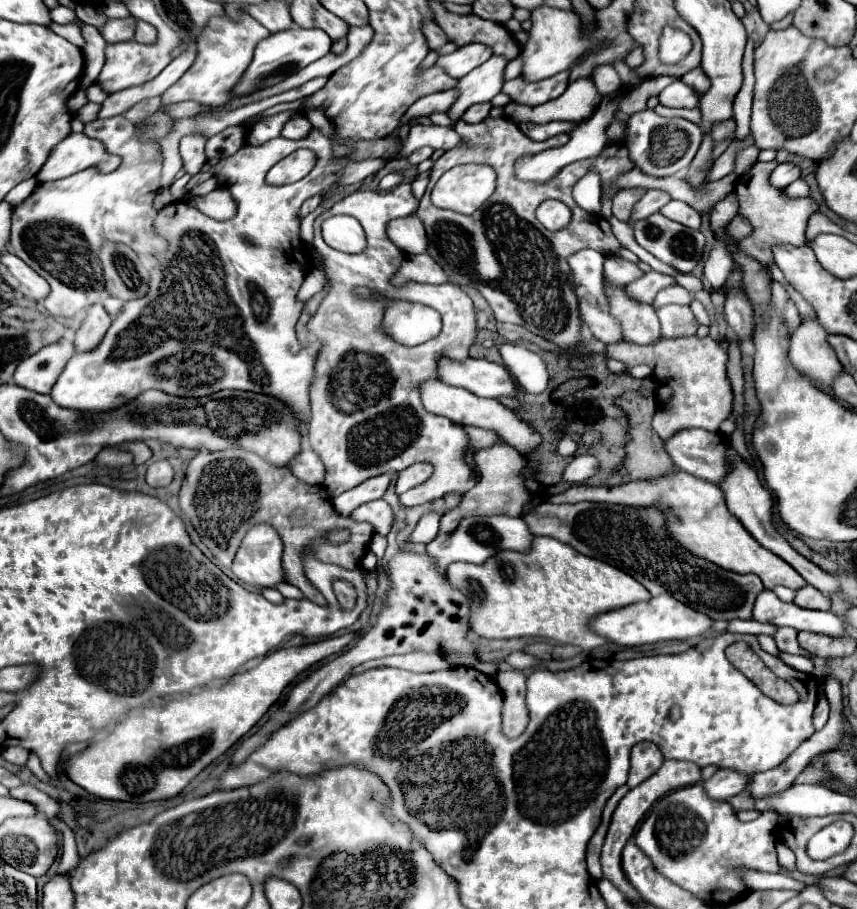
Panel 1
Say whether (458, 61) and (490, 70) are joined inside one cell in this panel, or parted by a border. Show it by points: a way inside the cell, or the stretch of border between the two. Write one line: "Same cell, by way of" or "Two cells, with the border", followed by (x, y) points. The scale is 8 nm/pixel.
Two cells, with the border (458, 80), (468, 75), (470, 71), (476, 70), (476, 67), (480, 67), (480, 65), (484, 64), (494, 55)

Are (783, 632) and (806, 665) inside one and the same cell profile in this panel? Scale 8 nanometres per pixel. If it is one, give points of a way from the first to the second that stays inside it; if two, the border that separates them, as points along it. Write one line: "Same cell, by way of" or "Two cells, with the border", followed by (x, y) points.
Two cells, with the border (779, 651), (782, 651), (783, 653), (791, 653), (791, 655), (804, 655), (805, 657), (811, 657), (812, 659)

